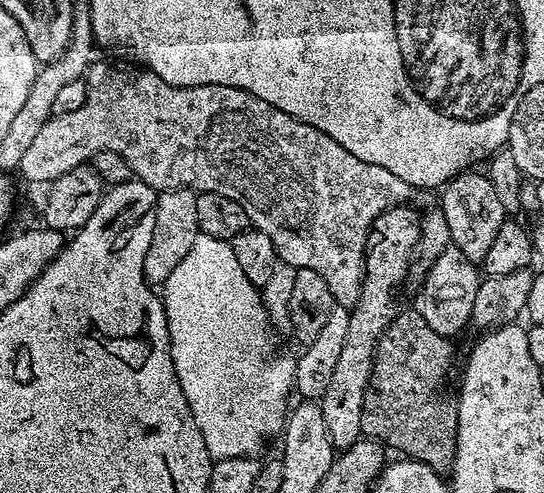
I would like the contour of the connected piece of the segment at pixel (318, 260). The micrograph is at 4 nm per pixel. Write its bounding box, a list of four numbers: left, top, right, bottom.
[17,60,412,308]

